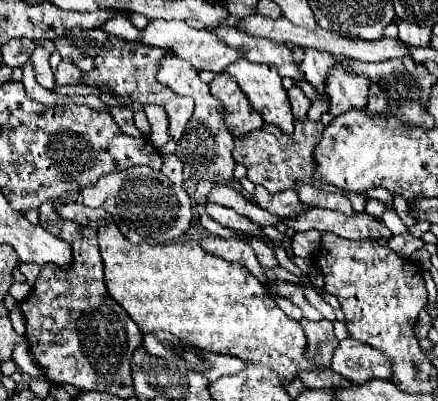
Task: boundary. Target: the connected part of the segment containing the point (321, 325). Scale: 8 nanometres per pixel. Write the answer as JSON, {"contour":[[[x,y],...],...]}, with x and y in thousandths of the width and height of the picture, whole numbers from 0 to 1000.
{"contour":[[[699,793],[685,798],[703,868],[699,868],[699,893],[721,913],[721,918],[753,918],[753,898],[763,888],[763,868],[772,863],[772,843],[763,833],[763,813],[749,798],[731,803],[708,803]]]}

